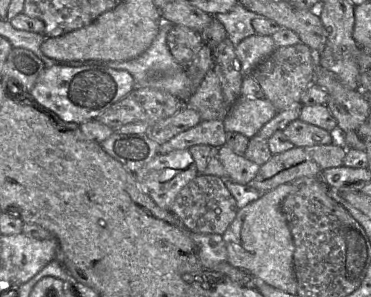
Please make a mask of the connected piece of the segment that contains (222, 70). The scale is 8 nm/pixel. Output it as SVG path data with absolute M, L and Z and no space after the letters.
M226 38L212 50L212 68L206 74L201 84L185 102L189 108L198 112L202 121L223 121L231 107L242 95L241 86L244 77L241 73L241 65L236 56L235 49L236 46L233 45L229 38Z

